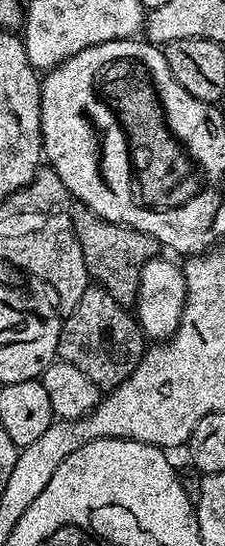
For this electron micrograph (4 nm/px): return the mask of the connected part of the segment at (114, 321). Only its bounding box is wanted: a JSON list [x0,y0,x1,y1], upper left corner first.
[57,287,147,391]

